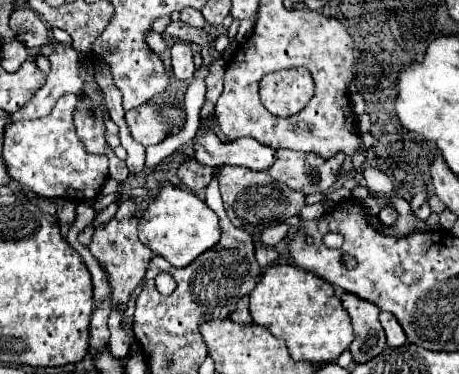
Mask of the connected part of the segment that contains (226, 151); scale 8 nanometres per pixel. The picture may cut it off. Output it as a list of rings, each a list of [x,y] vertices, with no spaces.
[[[205,130],[195,142],[195,160],[203,166],[245,166],[249,170],[263,172],[275,162],[277,150],[259,144],[253,138],[239,138],[235,142],[223,142],[213,130]]]

